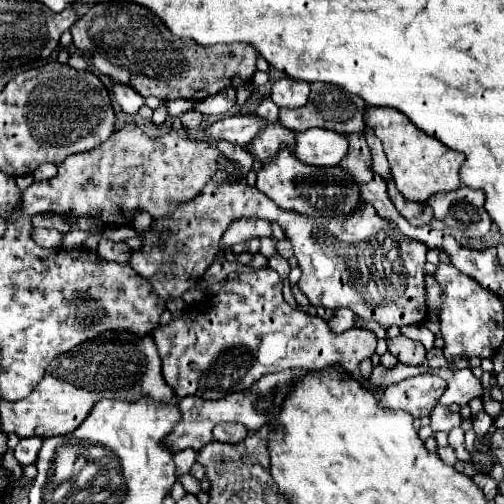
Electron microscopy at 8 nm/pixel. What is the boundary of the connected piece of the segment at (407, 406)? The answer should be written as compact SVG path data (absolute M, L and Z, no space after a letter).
M423 373L389 385L381 397L381 405L387 409L403 409L413 417L427 417L443 395L443 389L445 385L441 377Z

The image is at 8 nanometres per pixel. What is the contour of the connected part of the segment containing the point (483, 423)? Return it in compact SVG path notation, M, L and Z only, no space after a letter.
M485 411L475 415L475 421L473 421L473 431L475 431L475 435L477 435L479 443L483 443L483 439L487 437L487 433L489 433L489 427L491 427L491 425L493 425L493 417L491 417L491 415L487 415Z

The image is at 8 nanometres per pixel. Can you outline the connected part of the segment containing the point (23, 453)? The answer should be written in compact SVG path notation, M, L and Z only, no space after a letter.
M39 437L21 439L21 441L17 443L17 447L15 447L15 459L19 461L21 467L27 467L27 465L31 465L31 463L37 461L41 443L43 443L43 439L39 439Z

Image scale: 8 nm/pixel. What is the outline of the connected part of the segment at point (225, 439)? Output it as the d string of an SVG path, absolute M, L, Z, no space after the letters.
M223 423L213 429L213 437L221 443L239 443L247 437L247 429L239 423Z

